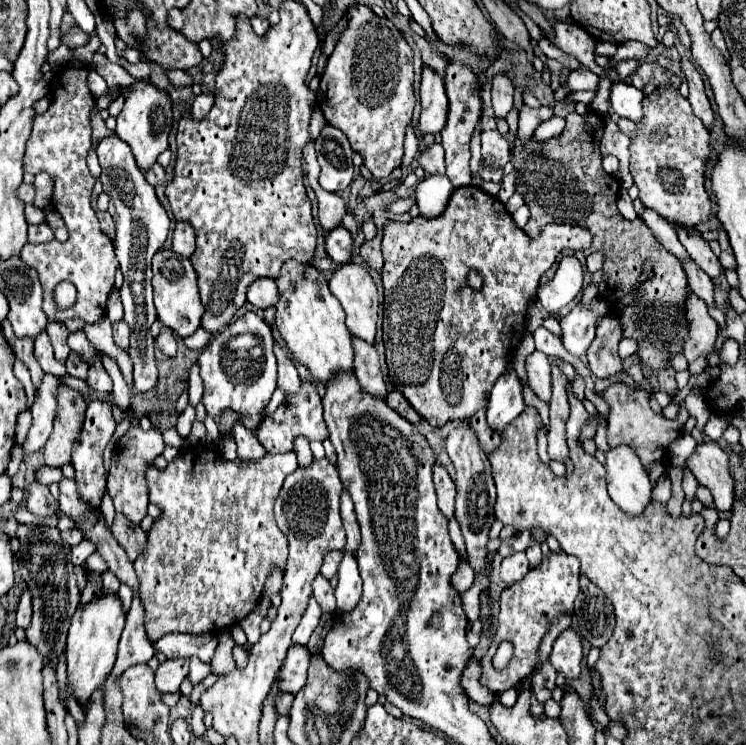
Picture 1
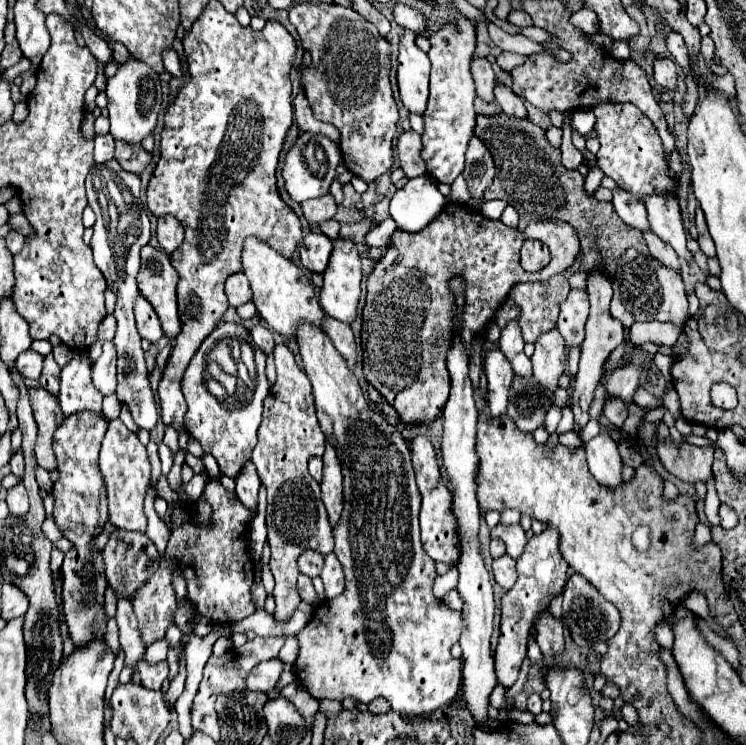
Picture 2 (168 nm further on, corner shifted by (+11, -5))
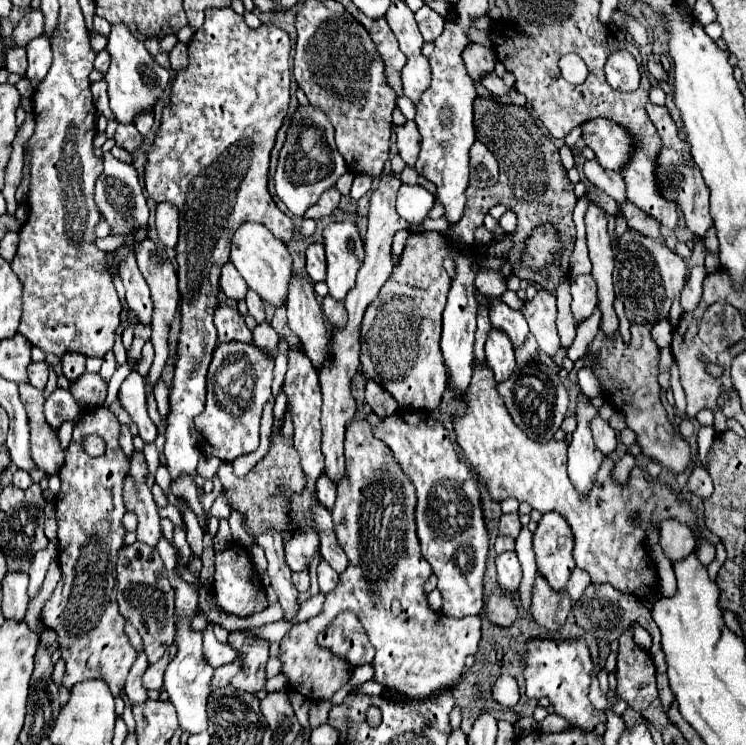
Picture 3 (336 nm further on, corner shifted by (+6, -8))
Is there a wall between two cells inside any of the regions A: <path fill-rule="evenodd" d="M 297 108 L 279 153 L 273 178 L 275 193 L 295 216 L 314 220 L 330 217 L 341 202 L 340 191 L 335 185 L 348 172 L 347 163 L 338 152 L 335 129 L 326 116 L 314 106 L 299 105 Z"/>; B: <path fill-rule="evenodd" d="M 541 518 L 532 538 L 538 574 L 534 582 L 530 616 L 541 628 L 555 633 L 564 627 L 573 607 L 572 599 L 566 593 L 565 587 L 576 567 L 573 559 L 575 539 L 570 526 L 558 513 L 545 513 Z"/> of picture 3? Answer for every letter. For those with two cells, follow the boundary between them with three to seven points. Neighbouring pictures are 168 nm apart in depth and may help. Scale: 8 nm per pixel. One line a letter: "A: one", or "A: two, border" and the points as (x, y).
A: two, border (334, 187), (328, 188), (303, 215)
B: two, border (538, 573), (554, 591), (564, 590)

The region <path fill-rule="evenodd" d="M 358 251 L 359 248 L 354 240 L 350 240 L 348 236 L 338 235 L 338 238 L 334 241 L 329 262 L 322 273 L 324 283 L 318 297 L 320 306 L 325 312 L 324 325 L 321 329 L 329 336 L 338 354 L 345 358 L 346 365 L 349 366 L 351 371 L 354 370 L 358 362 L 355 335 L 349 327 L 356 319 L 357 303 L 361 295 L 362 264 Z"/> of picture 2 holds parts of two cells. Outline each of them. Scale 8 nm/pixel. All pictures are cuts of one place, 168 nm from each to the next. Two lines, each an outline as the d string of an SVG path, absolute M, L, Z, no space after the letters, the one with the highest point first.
M338 235L329 262L322 273L324 283L318 297L325 314L347 324L352 324L356 319L357 303L361 295L362 264L358 251L359 248L354 240L350 240L348 236Z
M325 314L324 325L321 329L329 336L330 341L334 344L334 349L345 358L346 365L351 371L354 370L357 361L355 335L351 331L350 324L337 321L335 318Z

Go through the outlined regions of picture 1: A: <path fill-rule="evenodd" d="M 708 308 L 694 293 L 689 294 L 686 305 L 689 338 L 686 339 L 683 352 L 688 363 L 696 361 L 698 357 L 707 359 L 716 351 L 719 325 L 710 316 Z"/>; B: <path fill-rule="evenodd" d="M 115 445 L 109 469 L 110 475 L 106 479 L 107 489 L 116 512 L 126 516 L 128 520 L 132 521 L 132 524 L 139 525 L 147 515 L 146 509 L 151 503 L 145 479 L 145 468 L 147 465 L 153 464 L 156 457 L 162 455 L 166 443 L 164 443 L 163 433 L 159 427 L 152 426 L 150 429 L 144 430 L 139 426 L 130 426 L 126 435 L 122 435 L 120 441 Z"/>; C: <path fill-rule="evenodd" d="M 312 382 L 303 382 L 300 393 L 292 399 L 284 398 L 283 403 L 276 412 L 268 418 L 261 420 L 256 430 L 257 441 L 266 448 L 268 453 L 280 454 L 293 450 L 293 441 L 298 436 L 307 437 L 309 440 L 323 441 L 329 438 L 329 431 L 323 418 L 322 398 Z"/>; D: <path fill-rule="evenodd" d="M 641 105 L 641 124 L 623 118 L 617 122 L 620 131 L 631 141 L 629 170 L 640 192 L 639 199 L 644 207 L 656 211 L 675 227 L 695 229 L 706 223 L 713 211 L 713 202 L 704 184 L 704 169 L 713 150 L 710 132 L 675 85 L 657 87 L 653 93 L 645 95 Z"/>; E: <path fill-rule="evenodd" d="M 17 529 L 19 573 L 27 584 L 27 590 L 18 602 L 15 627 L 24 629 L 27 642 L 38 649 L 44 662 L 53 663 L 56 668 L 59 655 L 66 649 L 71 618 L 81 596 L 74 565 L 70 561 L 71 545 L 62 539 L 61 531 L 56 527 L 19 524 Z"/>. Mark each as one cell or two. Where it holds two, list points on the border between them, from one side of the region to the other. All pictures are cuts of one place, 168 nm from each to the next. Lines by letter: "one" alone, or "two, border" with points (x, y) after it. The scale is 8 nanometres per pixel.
A: one
B: one
C: one
D: one
E: two, border (28, 589), (31, 595), (32, 615), (31, 620), (24, 629)

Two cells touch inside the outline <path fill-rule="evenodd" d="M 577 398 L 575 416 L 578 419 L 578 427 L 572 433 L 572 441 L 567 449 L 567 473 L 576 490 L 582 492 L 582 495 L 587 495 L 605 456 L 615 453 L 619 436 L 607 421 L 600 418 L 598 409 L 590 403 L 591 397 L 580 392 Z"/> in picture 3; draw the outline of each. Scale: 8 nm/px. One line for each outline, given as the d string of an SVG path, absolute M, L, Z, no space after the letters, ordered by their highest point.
M580 392L577 398L575 416L578 427L572 433L567 449L567 473L576 490L587 495L605 456L596 449L591 429L592 420L599 416L599 411L585 393Z
M596 416L591 424L592 436L598 452L602 456L611 456L616 451L616 446L619 441L619 436L607 421L603 421L600 416Z

